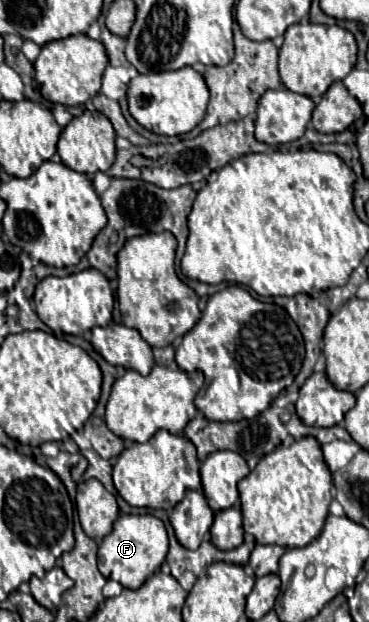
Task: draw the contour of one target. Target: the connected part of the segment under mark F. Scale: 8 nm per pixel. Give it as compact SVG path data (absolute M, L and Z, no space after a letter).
M121 515L113 525L111 535L99 545L99 571L127 589L139 589L165 563L167 551L169 539L161 519L153 515Z

